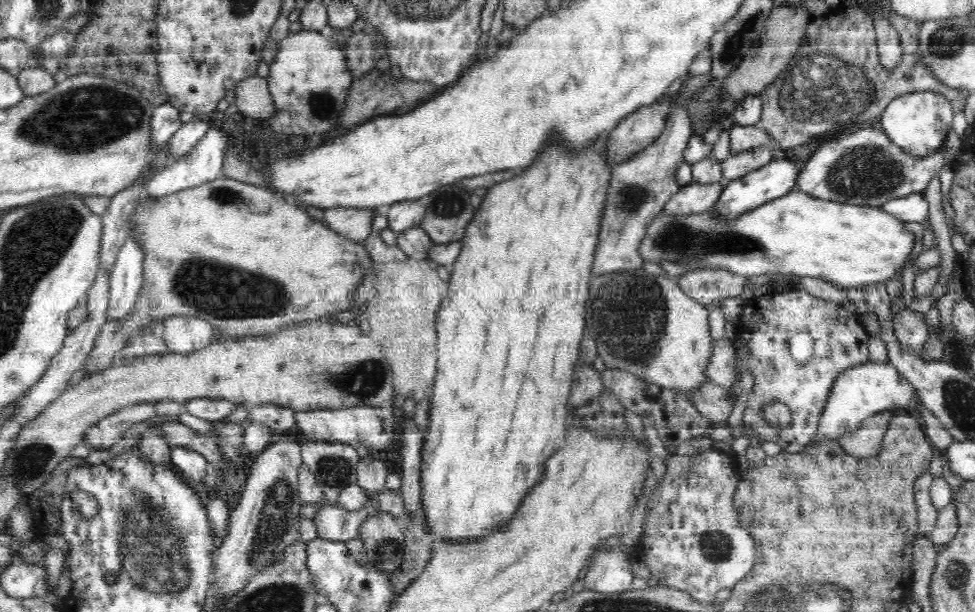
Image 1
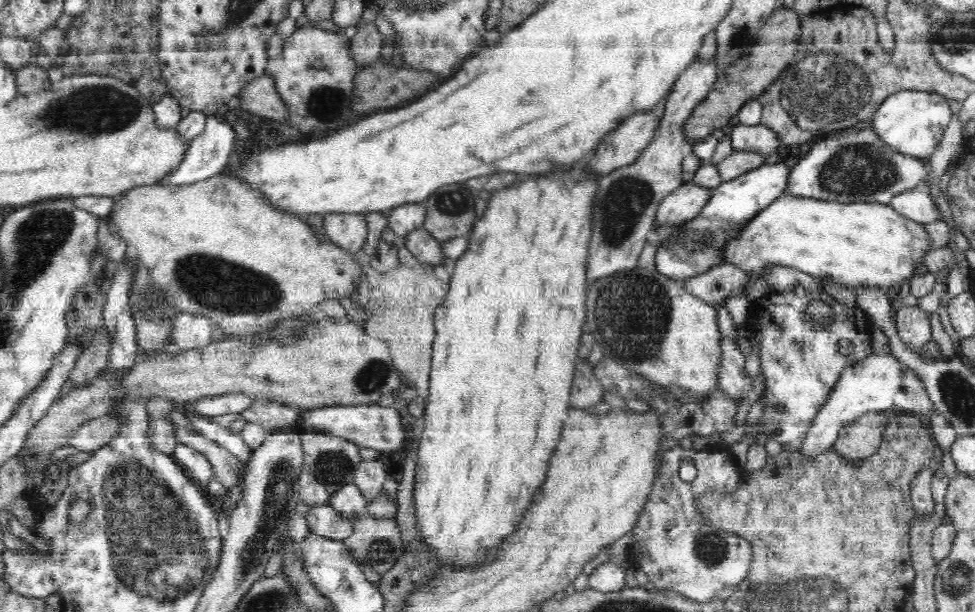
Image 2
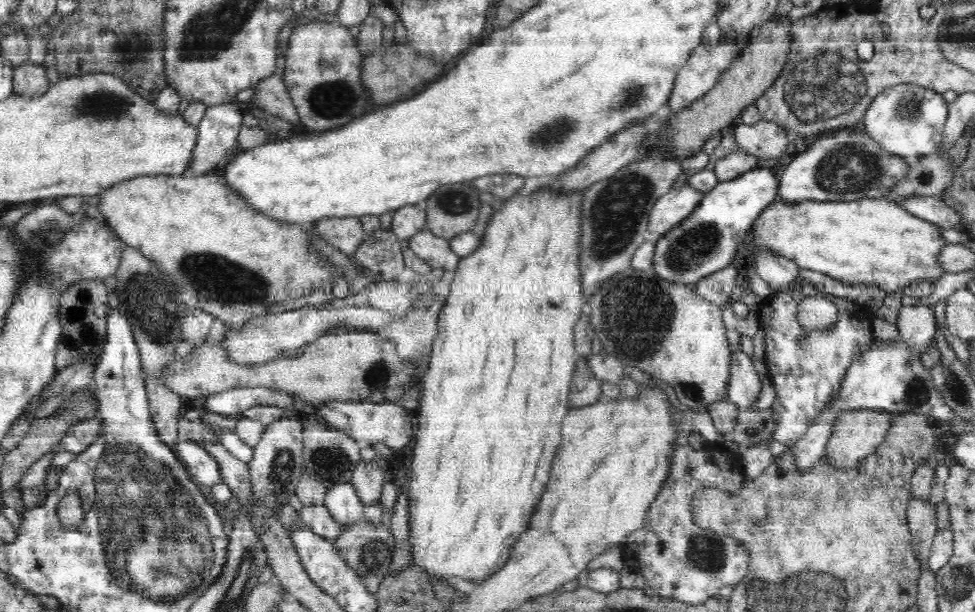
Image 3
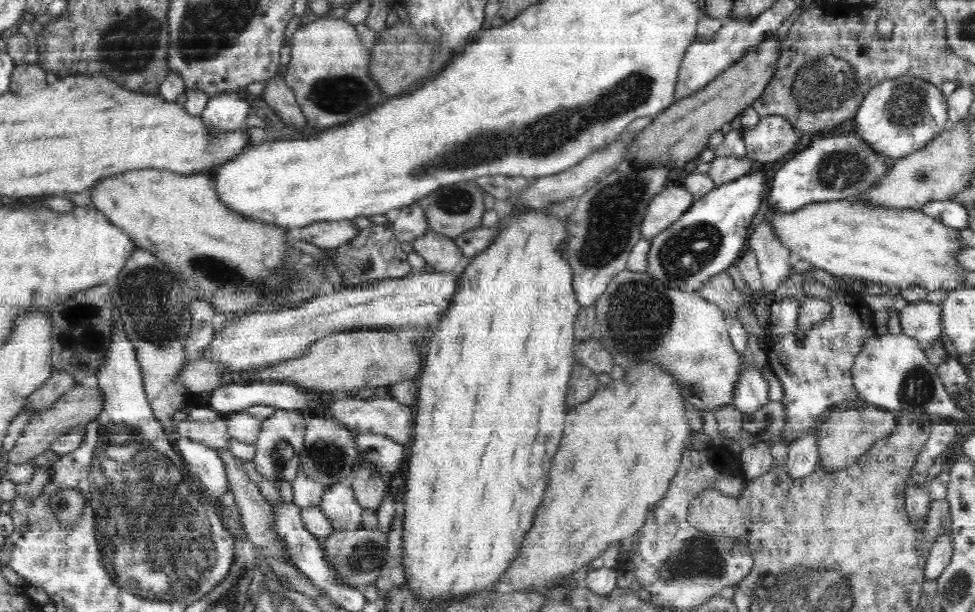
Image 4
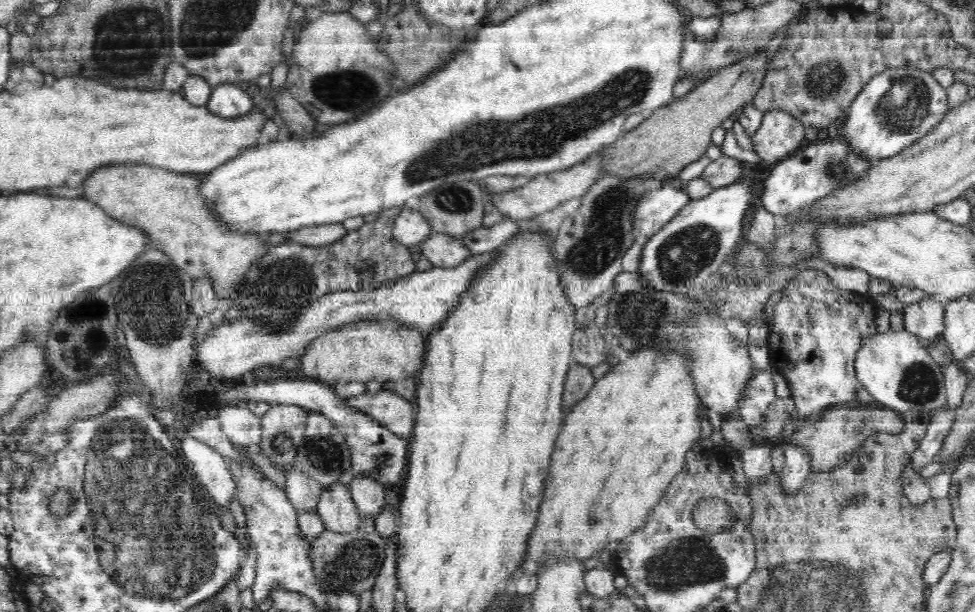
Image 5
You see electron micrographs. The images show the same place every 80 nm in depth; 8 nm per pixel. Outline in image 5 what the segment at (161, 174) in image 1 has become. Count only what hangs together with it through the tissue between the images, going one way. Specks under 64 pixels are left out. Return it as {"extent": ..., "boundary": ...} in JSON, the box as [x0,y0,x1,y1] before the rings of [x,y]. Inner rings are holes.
{"extent":[206,82,252,117],"boundary":[[[225,82],[214,88],[206,105],[211,112],[222,117],[236,117],[247,113],[252,108],[252,103],[244,90],[240,90],[236,84]]]}

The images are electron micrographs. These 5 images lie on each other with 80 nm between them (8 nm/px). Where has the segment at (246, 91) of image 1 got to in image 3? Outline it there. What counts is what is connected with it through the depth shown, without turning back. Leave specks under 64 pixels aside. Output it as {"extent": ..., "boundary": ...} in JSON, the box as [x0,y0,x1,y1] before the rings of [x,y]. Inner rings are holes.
{"extent":[251,56,300,123],"boundary":[[[278,56],[275,60],[274,74],[267,79],[262,79],[253,87],[254,98],[251,102],[268,114],[296,123],[300,121],[300,115],[288,95],[287,85],[283,83],[284,67],[284,56]]]}

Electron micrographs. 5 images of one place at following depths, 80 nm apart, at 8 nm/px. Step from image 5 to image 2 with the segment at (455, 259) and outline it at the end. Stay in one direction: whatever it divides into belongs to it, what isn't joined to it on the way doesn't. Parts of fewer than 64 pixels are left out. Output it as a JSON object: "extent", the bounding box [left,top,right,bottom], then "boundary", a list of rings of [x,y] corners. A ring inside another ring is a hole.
{"extent":[404,228,449,266],"boundary":[[[420,228],[409,232],[404,238],[404,246],[420,263],[438,266],[449,258],[443,256],[443,243],[436,240],[426,229]]]}

